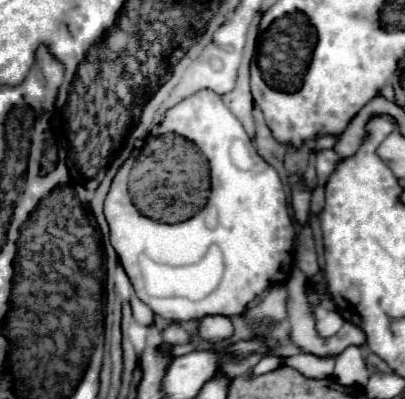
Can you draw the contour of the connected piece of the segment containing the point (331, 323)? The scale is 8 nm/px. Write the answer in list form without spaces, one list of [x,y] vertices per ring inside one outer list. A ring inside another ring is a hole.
[[[336,311],[324,313],[324,315],[318,319],[318,323],[316,323],[318,333],[320,333],[322,337],[330,337],[330,335],[338,333],[338,329],[340,329],[342,325],[344,325],[344,319],[342,319]]]

